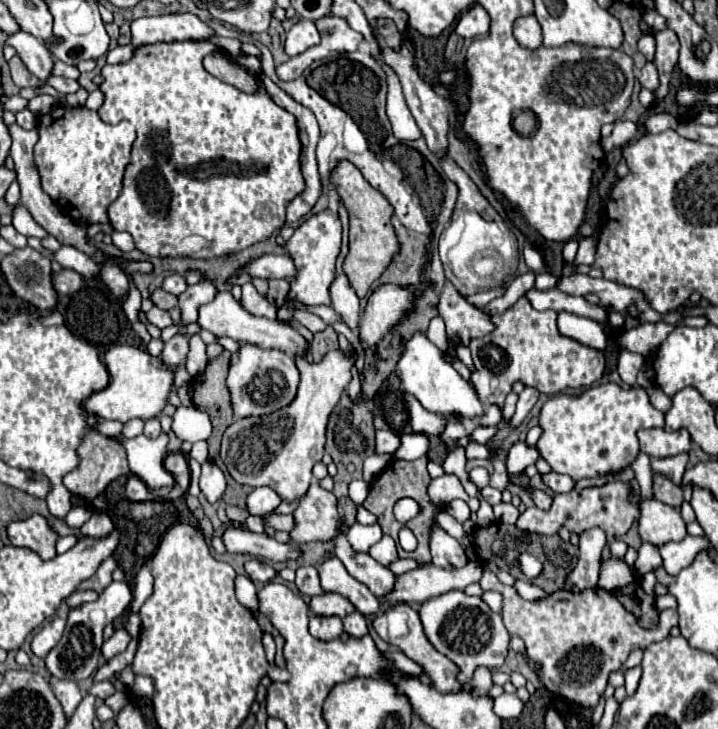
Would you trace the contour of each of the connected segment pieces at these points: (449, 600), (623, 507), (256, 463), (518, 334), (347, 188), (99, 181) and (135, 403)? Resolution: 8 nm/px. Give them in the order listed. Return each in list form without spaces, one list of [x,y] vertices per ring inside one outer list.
[[[449,591],[425,601],[419,609],[419,617],[431,645],[459,667],[457,681],[461,685],[469,683],[475,669],[481,665],[487,669],[503,665],[509,651],[509,631],[505,629],[501,615],[493,613],[481,597],[471,597],[463,591]]]
[[[609,481],[601,487],[587,487],[587,489],[573,489],[569,493],[561,493],[553,497],[553,503],[549,507],[549,511],[537,509],[537,507],[529,507],[525,509],[525,513],[519,515],[517,519],[517,527],[529,533],[537,533],[537,535],[557,535],[557,531],[561,527],[567,527],[571,533],[581,535],[583,531],[591,529],[591,527],[601,527],[607,537],[621,537],[629,531],[629,527],[639,519],[641,507],[639,501],[633,501],[633,489],[629,487],[629,481]]]
[[[341,349],[329,351],[323,355],[323,359],[319,363],[309,363],[301,355],[295,355],[293,359],[301,373],[301,381],[299,381],[295,399],[287,407],[281,407],[269,415],[245,417],[245,419],[231,423],[227,427],[227,431],[223,435],[223,443],[221,443],[221,459],[237,483],[249,485],[249,487],[271,487],[281,497],[281,501],[287,501],[287,503],[299,499],[309,489],[309,483],[313,479],[311,469],[317,461],[321,461],[321,457],[325,453],[329,415],[333,413],[335,405],[339,403],[345,387],[351,383],[351,369],[357,361],[357,351],[351,349],[351,357],[347,357]]]
[[[521,297],[503,315],[493,315],[491,323],[495,325],[495,329],[489,335],[471,339],[471,343],[469,343],[473,365],[475,365],[475,371],[471,371],[471,385],[483,405],[503,407],[503,401],[515,381],[523,381],[527,387],[535,387],[539,393],[555,395],[555,393],[563,391],[565,387],[573,387],[573,389],[589,387],[603,377],[603,369],[605,369],[603,353],[599,353],[595,349],[587,349],[585,345],[579,345],[577,341],[563,337],[555,325],[555,311],[537,311],[531,307],[529,301],[523,301],[523,297]]]
[[[347,159],[337,161],[337,165],[331,171],[331,183],[339,193],[341,203],[347,207],[349,213],[349,251],[343,261],[343,271],[349,277],[353,289],[359,297],[365,297],[371,289],[371,285],[381,277],[383,269],[389,265],[391,257],[399,251],[399,243],[395,237],[395,229],[391,225],[393,209],[387,203],[387,199],[373,189],[361,175],[361,171],[349,163]]]
[[[55,107],[37,119],[39,141],[35,145],[35,163],[41,175],[43,191],[57,201],[63,211],[83,225],[107,225],[107,209],[119,197],[123,173],[131,161],[135,129],[127,121],[109,125],[97,111],[87,107]]]
[[[115,345],[105,353],[105,367],[109,371],[109,385],[97,393],[93,393],[85,401],[85,409],[115,421],[129,421],[133,417],[151,419],[159,415],[167,403],[167,393],[173,381],[171,369],[161,365],[159,357],[153,357],[131,345]]]

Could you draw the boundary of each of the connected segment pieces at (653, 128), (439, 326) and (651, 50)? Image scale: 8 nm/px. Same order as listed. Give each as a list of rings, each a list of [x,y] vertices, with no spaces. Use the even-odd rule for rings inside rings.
[[[668,113],[651,114],[645,121],[647,134],[657,134],[667,129],[676,129],[678,125],[677,119]]]
[[[435,315],[435,317],[431,319],[429,329],[427,329],[427,339],[429,339],[433,345],[437,345],[437,349],[439,349],[441,353],[445,353],[445,355],[449,353],[449,347],[447,347],[449,339],[447,339],[447,331],[445,331],[445,323],[443,323],[441,315]]]
[[[641,37],[639,39],[639,51],[647,57],[647,61],[653,61],[653,55],[655,55],[655,39],[653,37]]]

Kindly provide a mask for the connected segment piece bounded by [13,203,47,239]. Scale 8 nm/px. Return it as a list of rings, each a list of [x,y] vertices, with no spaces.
[[[17,203],[15,209],[13,209],[13,227],[15,227],[21,235],[25,235],[25,237],[31,237],[31,235],[37,237],[37,239],[47,237],[47,231],[45,231],[41,225],[35,223],[35,219],[33,219],[31,213],[27,211],[27,207],[21,205],[21,203]]]

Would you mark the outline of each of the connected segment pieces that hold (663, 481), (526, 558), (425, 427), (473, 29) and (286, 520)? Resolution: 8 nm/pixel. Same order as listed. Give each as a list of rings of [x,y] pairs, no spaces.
[[[653,473],[653,497],[671,507],[681,507],[683,503],[681,487],[675,485],[671,479],[663,477],[661,473]]]
[[[529,553],[519,555],[519,565],[521,565],[521,571],[525,573],[525,577],[529,577],[529,579],[541,575],[541,569],[543,569],[543,567],[541,567],[541,561],[539,561],[537,557],[529,555]]]
[[[401,391],[401,397],[407,405],[407,411],[409,411],[409,423],[411,423],[411,429],[415,433],[429,433],[429,435],[439,435],[445,427],[445,419],[437,413],[429,413],[427,409],[423,409],[423,405],[411,395],[411,393],[405,393]]]
[[[473,5],[471,9],[467,9],[459,21],[457,21],[457,27],[455,27],[455,33],[459,37],[481,37],[489,31],[489,15],[487,11],[481,7],[481,5]]]
[[[265,515],[265,519],[267,519],[267,525],[279,531],[291,531],[295,527],[293,515]]]

